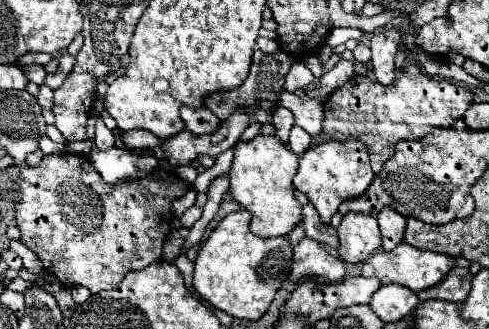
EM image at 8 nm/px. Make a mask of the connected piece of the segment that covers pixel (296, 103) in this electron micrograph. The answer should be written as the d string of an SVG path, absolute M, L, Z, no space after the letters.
M281 90L279 98L277 98L277 106L289 108L293 112L293 116L295 116L295 124L299 124L301 128L305 128L311 136L321 134L323 104L321 104L319 98L313 98L313 96L299 98L297 94Z

